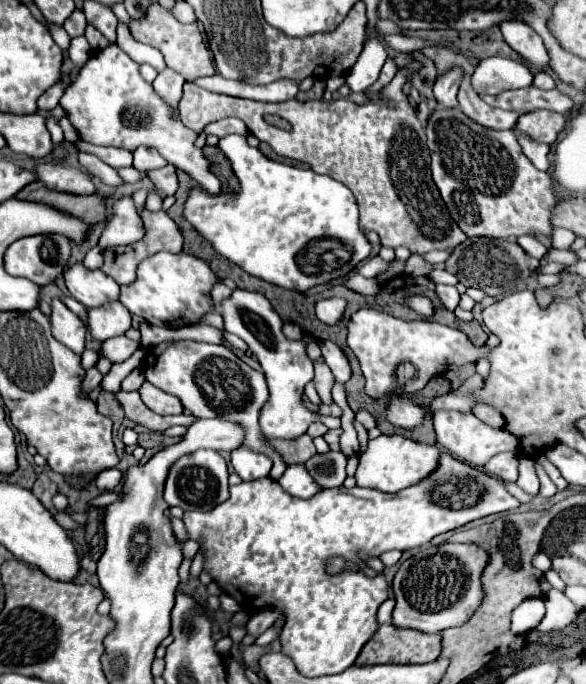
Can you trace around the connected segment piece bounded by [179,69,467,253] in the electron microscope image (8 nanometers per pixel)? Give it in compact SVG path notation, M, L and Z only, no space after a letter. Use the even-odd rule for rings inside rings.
M397 71L393 81L383 87L377 101L357 105L349 99L337 101L283 101L261 103L229 95L211 93L195 83L185 83L179 103L181 123L201 133L207 123L223 117L239 117L249 133L273 147L277 155L303 161L315 173L329 175L347 185L359 205L359 227L371 229L387 247L403 245L413 253L431 249L449 251L465 241L465 233L453 223L439 189L431 179L431 151L427 147L425 129L411 107L403 85L409 73ZM279 115L291 123L291 131L275 129L263 117Z

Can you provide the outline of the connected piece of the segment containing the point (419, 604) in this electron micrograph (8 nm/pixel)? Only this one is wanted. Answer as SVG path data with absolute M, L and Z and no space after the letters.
M443 543L439 547L429 547L419 551L411 559L403 561L395 579L393 579L393 595L395 595L395 609L393 609L393 625L401 629L417 629L423 633L441 633L449 627L459 627L471 619L475 609L483 599L481 589L481 571L487 565L487 553L477 545L453 545Z

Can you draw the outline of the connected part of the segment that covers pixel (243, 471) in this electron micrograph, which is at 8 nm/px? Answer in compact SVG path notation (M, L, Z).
M237 447L235 451L231 451L231 463L235 467L235 473L243 481L269 477L269 471L271 471L271 459L265 455L257 455L247 447Z

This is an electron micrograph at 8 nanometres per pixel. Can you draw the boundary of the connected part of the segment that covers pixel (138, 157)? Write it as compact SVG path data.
M137 147L135 151L135 165L167 165L167 159L157 151L149 147Z

